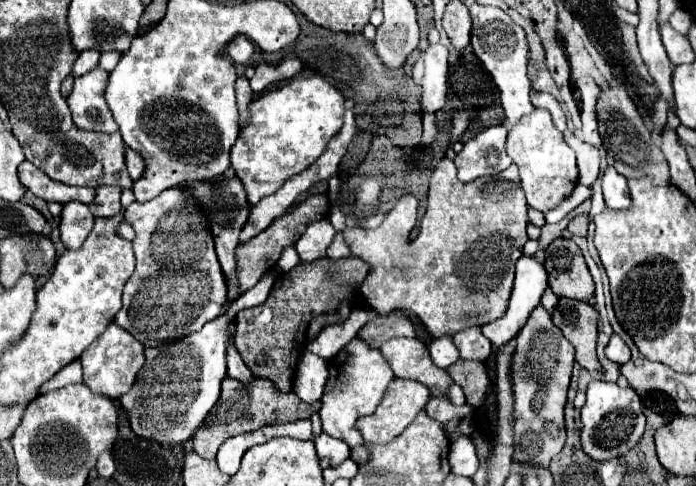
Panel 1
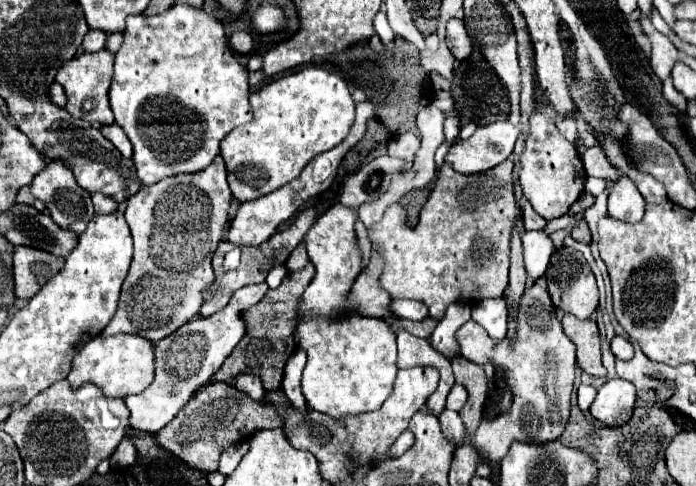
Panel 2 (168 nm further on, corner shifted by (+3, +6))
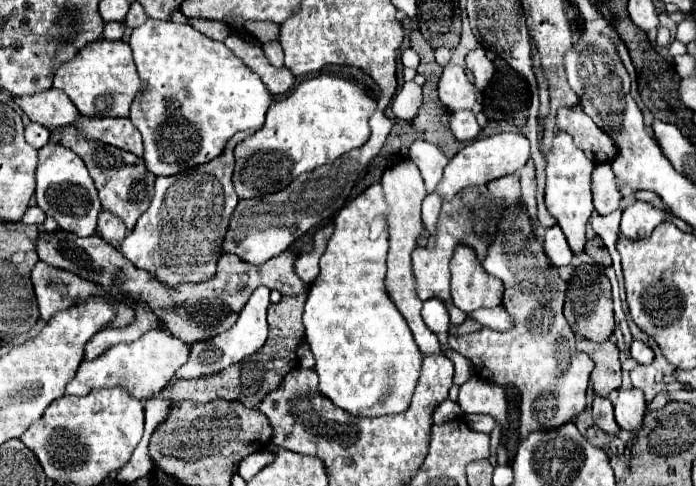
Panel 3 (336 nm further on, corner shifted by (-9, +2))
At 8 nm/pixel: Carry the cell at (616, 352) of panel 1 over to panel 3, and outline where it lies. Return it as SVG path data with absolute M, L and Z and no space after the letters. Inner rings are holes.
M632 341L632 345L630 345L630 355L638 361L638 363L652 363L654 361L654 353L652 353L652 349L646 345L646 343L642 343L642 341Z

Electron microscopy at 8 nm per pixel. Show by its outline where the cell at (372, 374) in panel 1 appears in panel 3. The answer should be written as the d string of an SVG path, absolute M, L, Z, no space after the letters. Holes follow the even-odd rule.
M374 183L338 213L334 233L328 241L326 253L320 259L320 275L310 285L304 307L306 341L314 353L314 367L320 377L318 389L336 407L358 417L380 417L406 411L420 375L420 363L424 359L414 343L410 327L384 289L388 251L386 211L382 187L380 183Z

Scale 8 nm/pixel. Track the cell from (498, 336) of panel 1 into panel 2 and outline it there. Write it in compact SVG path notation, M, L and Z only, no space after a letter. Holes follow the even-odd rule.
M526 231L522 235L522 243L524 243L526 271L530 275L530 281L534 281L544 275L550 257L554 253L554 243L550 235L546 235L544 231Z

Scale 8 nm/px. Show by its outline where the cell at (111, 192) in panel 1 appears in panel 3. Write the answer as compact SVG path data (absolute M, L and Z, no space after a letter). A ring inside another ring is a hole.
M104 209L100 213L96 233L102 235L102 239L106 239L110 245L120 245L122 239L126 237L126 225L120 221L120 217L116 217L114 213L108 213Z

